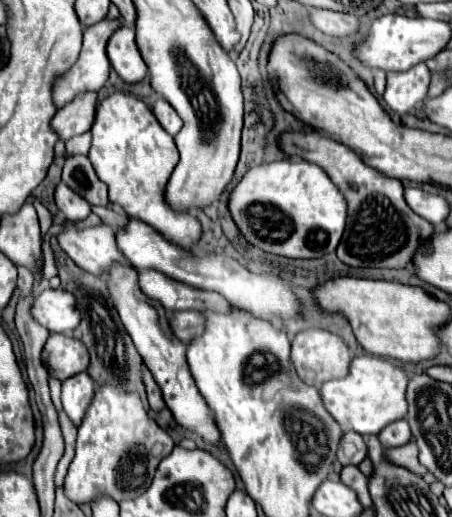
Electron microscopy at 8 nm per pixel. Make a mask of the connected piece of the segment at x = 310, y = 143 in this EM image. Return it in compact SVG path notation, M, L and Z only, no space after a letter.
M320 132L284 134L280 138L280 146L290 158L300 156L318 164L344 194L348 202L348 222L338 246L338 258L344 264L354 268L408 268L418 246L432 238L434 226L406 204L402 196L402 182L366 166L352 148L330 140Z

